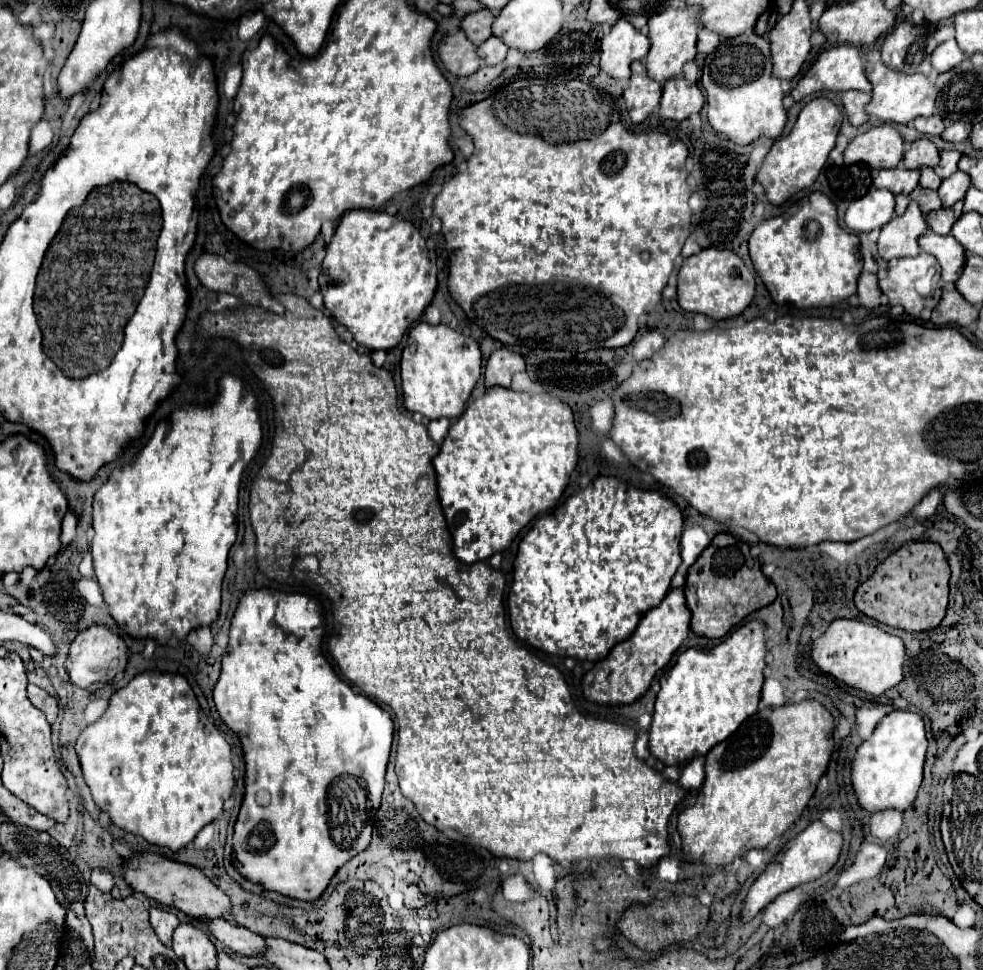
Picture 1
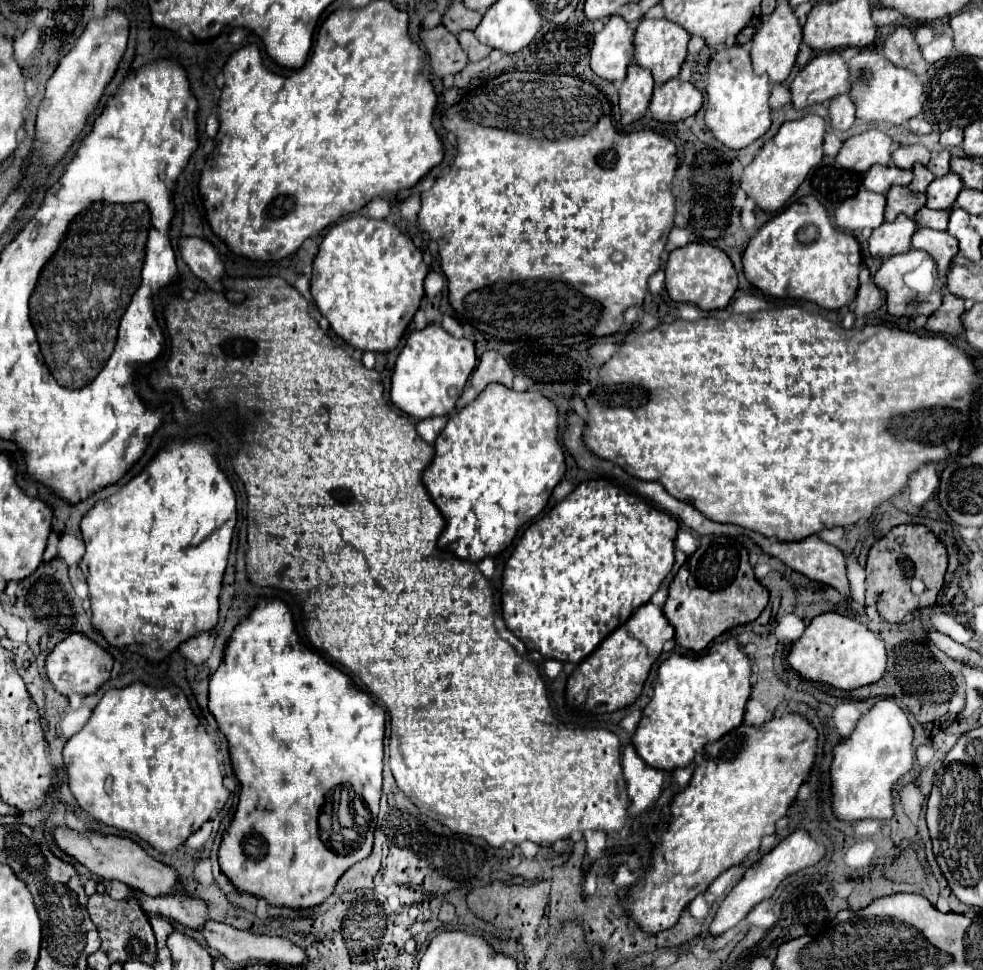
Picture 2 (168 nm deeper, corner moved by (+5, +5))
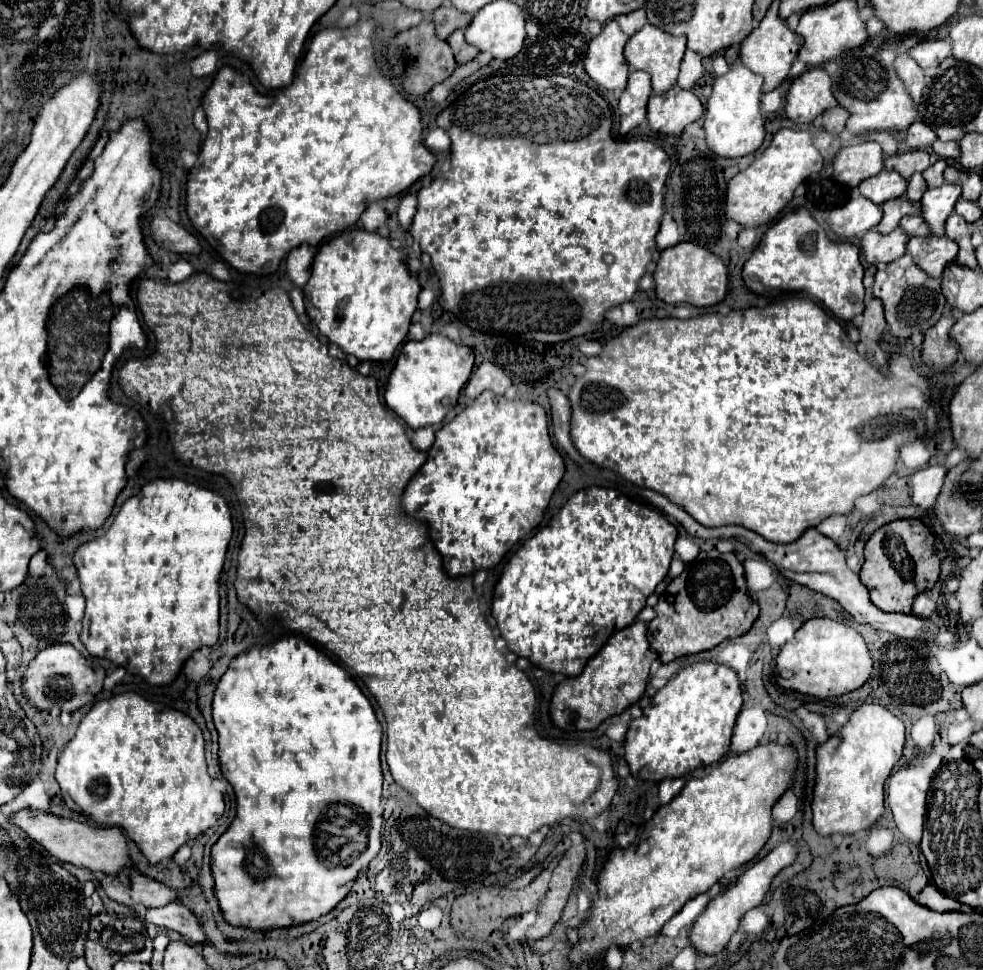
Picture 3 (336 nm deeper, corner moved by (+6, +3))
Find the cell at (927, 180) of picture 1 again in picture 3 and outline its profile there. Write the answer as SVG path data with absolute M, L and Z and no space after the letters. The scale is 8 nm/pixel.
M915 172L915 174L909 178L907 198L909 198L911 202L917 202L917 200L921 200L921 196L923 196L923 192L925 192L925 190L927 190L927 182L923 180L921 172Z

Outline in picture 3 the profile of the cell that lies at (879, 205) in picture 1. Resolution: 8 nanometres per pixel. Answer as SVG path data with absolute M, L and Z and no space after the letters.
M859 194L851 198L845 206L833 208L829 212L827 224L835 234L843 238L853 238L857 234L865 234L867 230L875 228L881 222L881 216L883 216L881 206Z

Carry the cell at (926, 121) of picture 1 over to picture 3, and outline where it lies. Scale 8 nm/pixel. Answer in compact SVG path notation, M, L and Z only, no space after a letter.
M915 120L915 122L909 126L907 134L905 134L905 142L907 142L909 148L927 148L927 146L933 144L933 140L937 140L935 132L933 132L931 128L927 128L927 126L925 126L923 122L919 122L919 120Z

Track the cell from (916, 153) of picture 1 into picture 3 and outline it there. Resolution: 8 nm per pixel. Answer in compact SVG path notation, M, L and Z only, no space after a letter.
M907 150L901 154L893 154L885 160L885 168L899 172L905 180L909 180L913 172L923 172L929 164L931 162L927 150Z

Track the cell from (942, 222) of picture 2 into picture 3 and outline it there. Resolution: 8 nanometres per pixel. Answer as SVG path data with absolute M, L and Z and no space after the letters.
M905 216L899 224L909 236L931 236L931 228L921 216Z

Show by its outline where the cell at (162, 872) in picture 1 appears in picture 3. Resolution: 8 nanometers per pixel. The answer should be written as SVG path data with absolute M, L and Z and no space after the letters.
M19 810L11 814L11 822L23 828L35 842L39 842L53 858L61 862L69 862L77 868L85 868L91 872L103 872L115 876L121 868L131 866L131 856L127 848L127 840L123 838L119 828L95 828L77 820L61 818L55 814L45 814L39 810Z

